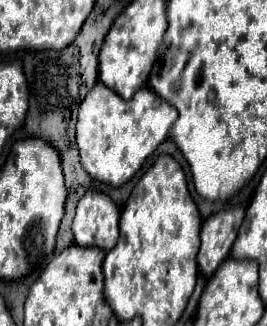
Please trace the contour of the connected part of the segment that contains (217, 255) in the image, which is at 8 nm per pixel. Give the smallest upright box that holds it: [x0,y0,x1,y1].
[197,206,245,276]

